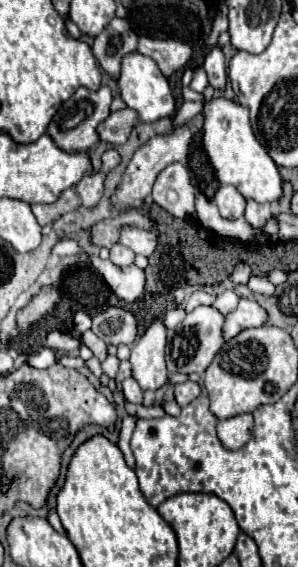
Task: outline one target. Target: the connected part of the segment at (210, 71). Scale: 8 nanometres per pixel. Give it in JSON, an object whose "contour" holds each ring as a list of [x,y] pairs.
{"contour":[[[214,48],[204,62],[204,70],[208,74],[208,82],[214,90],[224,90],[226,86],[226,62],[220,48]]]}

